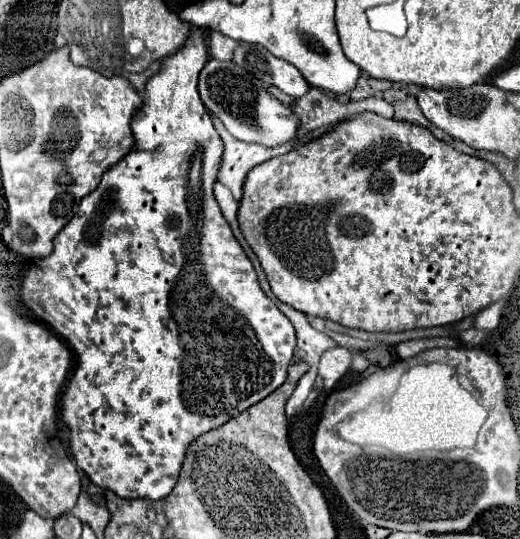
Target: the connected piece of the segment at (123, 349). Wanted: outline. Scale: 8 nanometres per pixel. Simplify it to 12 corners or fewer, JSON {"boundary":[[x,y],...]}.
{"boundary":[[204,31],[34,259],[76,465],[166,497],[296,333],[214,199]]}

